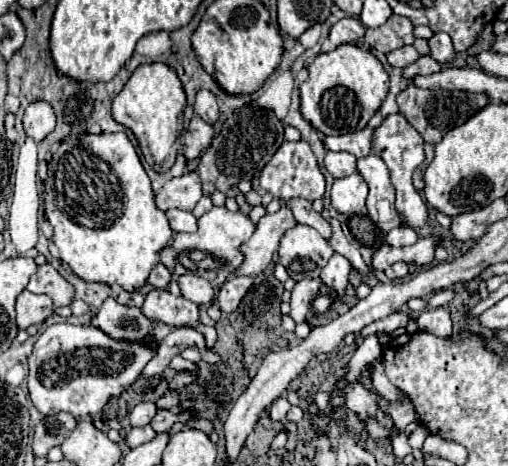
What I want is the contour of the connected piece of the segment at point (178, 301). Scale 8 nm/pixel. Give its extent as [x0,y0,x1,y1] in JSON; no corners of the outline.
[143,288,217,348]

